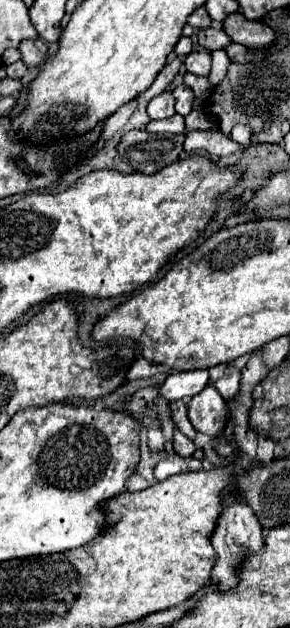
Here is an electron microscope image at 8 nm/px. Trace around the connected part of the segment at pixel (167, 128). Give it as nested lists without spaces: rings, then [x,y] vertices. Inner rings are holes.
[[[175,114],[173,118],[165,118],[165,120],[151,120],[147,124],[149,132],[171,132],[171,134],[181,134],[185,132],[185,118]]]

